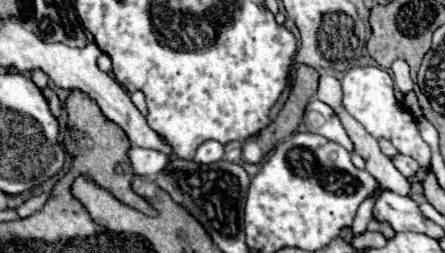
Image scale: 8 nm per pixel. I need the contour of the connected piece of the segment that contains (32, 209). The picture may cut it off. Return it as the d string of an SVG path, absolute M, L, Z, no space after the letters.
M36 195L36 197L30 197L22 207L18 207L16 211L18 211L18 217L20 219L26 219L26 217L30 217L30 215L34 215L36 211L40 211L44 205L46 205L46 201L48 201L48 195Z

